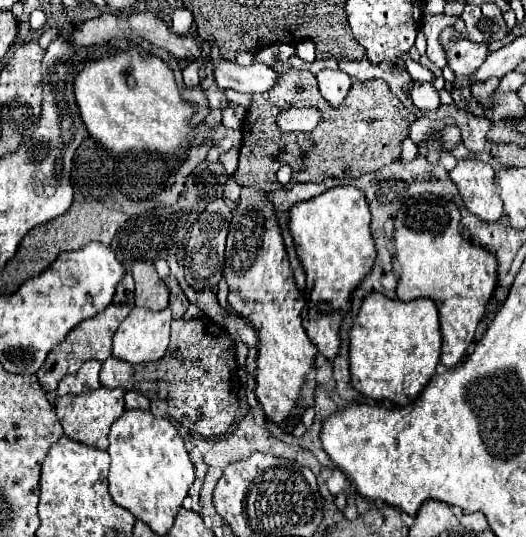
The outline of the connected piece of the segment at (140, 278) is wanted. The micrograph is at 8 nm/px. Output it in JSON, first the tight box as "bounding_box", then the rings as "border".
{"bounding_box":[131,262,169,310],"border":[[[135,262],[131,274],[135,278],[135,306],[149,310],[163,310],[169,306],[169,288],[151,262]]]}

